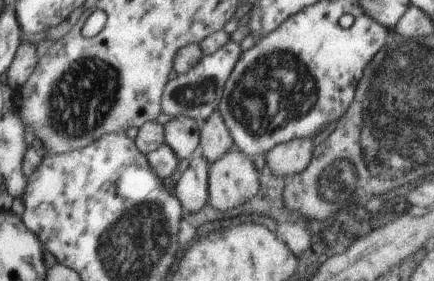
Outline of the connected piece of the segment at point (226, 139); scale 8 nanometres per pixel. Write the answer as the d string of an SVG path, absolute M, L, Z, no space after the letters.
M214 111L204 122L200 138L200 154L212 164L234 145L220 111Z

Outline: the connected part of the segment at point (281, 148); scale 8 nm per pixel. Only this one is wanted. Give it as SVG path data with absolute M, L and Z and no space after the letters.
M294 139L269 150L265 155L265 164L277 177L288 179L304 172L314 150L312 139Z

